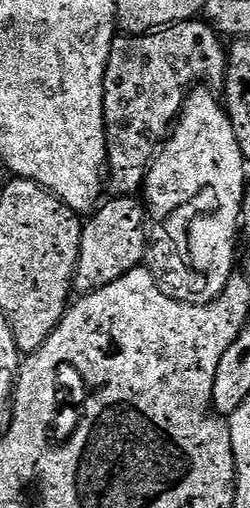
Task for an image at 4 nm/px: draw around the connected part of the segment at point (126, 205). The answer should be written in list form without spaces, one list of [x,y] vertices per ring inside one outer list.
[[[116,195],[108,200],[83,222],[80,231],[80,254],[74,278],[75,292],[80,295],[106,287],[114,283],[114,279],[122,279],[122,275],[137,268],[145,260],[145,206],[132,195]]]

